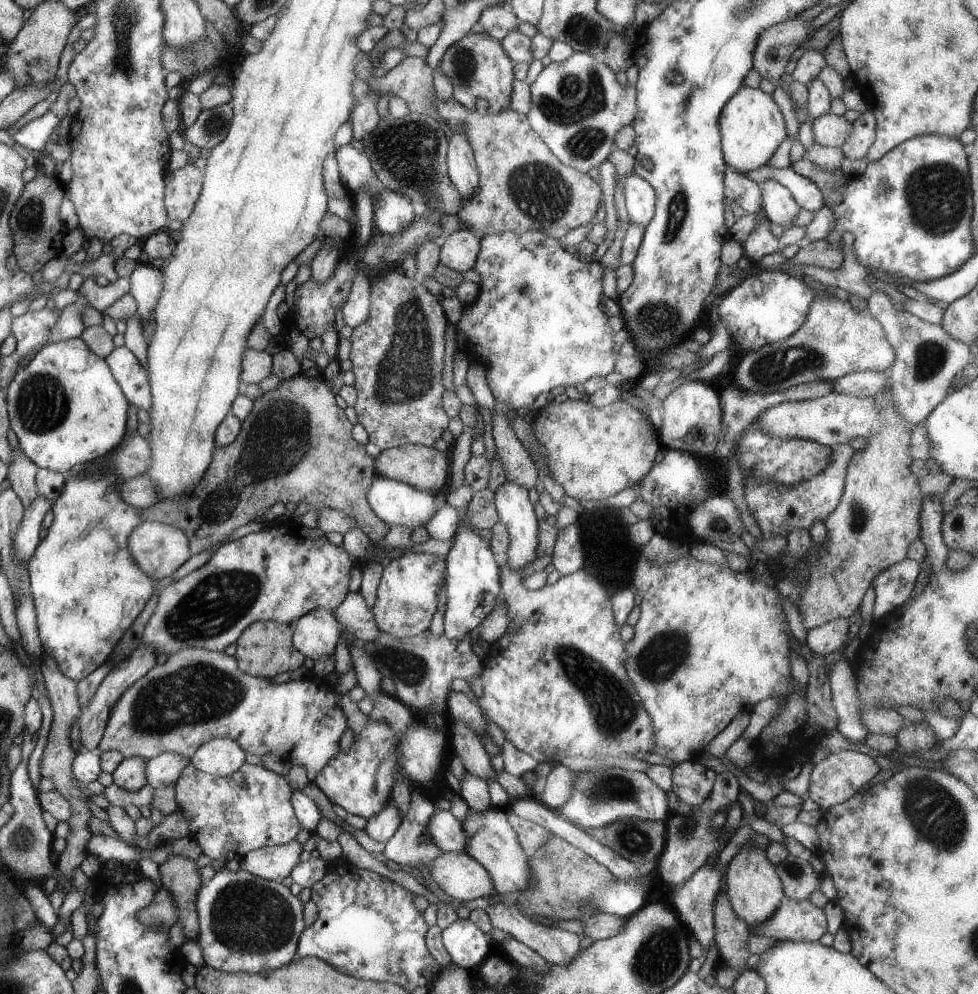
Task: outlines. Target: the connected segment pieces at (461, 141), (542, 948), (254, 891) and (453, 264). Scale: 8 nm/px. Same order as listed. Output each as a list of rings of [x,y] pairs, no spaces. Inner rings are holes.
[[[453,131],[453,134],[447,144],[449,180],[462,199],[470,199],[475,195],[479,185],[479,170],[472,147],[465,135],[456,131]]]
[[[494,890],[492,904],[487,906],[487,913],[491,920],[493,928],[499,928],[504,932],[508,932],[512,938],[519,940],[526,946],[529,946],[534,952],[537,952],[546,962],[552,965],[567,965],[572,963],[574,957],[580,952],[580,940],[582,936],[556,927],[547,927],[532,922],[523,912],[516,906],[509,906],[502,900],[507,895]]]
[[[226,866],[215,872],[210,881],[204,881],[196,901],[199,916],[198,940],[204,962],[227,973],[256,974],[269,969],[285,967],[297,957],[297,944],[306,928],[302,912],[304,903],[280,881],[269,881],[245,870],[229,870]]]
[[[460,229],[446,235],[441,243],[440,263],[461,273],[474,269],[481,247],[480,239],[474,233]]]

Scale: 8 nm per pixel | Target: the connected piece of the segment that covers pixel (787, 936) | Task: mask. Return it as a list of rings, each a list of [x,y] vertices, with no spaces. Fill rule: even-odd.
[[[784,896],[777,911],[749,931],[775,941],[819,941],[827,932],[826,915],[808,899],[797,901]]]

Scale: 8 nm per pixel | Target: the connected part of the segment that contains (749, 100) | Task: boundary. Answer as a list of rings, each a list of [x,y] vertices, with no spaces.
[[[743,86],[726,103],[719,116],[721,149],[725,163],[741,173],[768,165],[787,137],[786,125],[772,95]]]

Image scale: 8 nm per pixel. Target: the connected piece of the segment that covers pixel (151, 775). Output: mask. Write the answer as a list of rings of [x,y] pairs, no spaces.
[[[162,753],[147,760],[147,783],[154,789],[172,786],[191,763],[191,757],[174,753]]]

